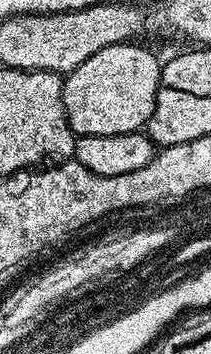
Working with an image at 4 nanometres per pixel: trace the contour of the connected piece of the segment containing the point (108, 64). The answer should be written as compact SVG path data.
M110 44L110 48L94 52L90 60L78 64L64 78L62 100L72 131L77 136L118 136L143 131L154 112L161 65L161 59L156 59L144 44Z

